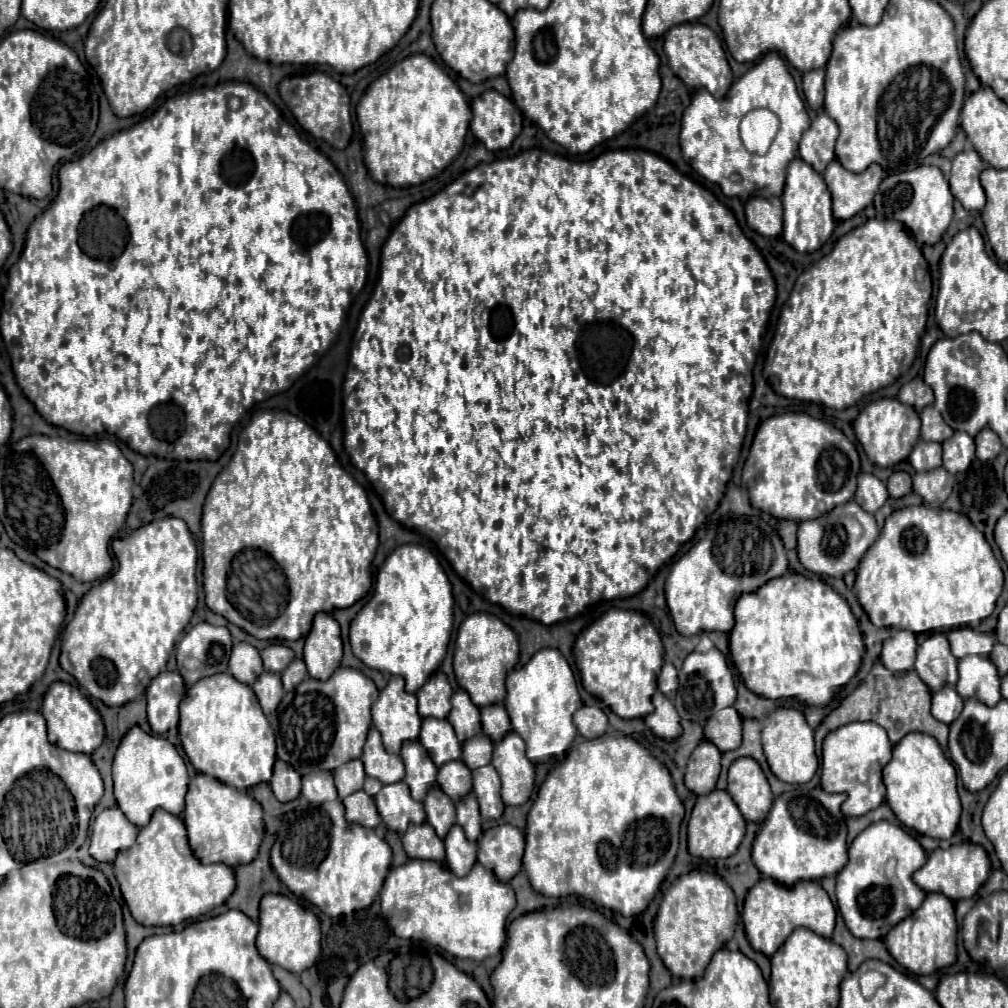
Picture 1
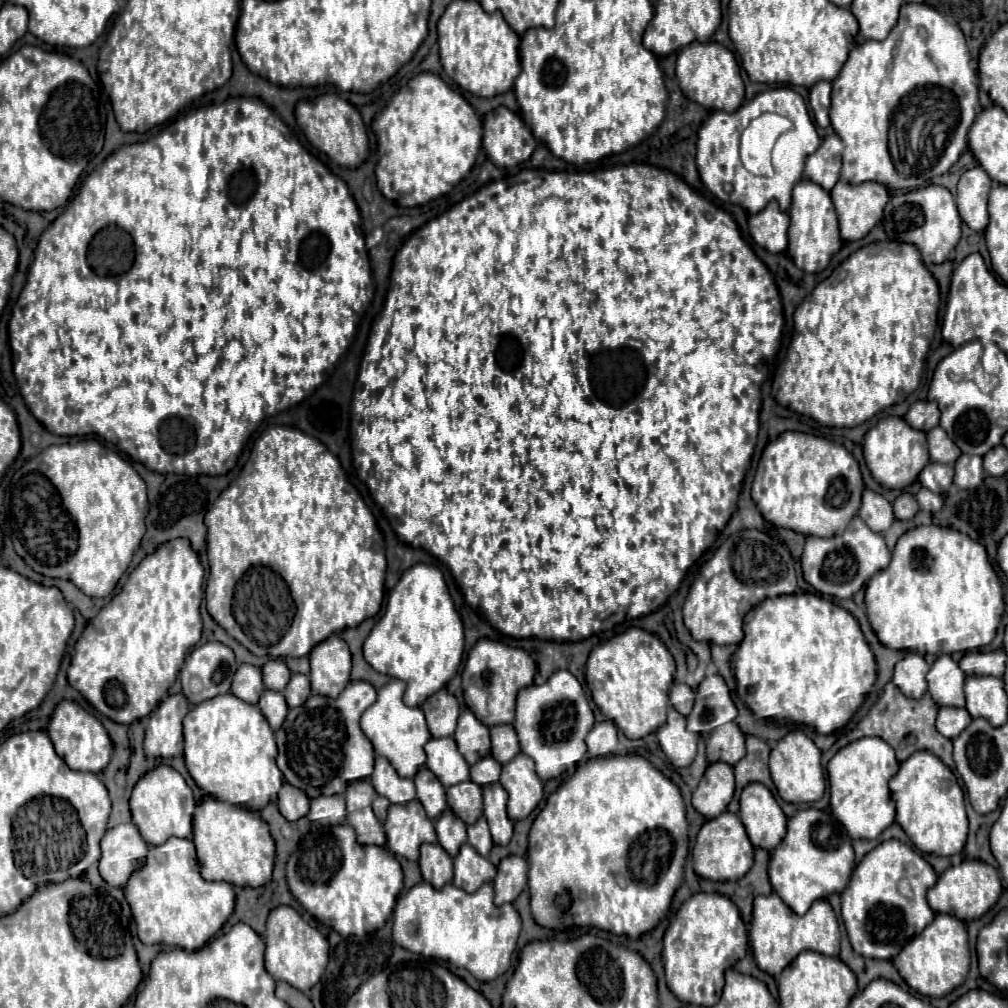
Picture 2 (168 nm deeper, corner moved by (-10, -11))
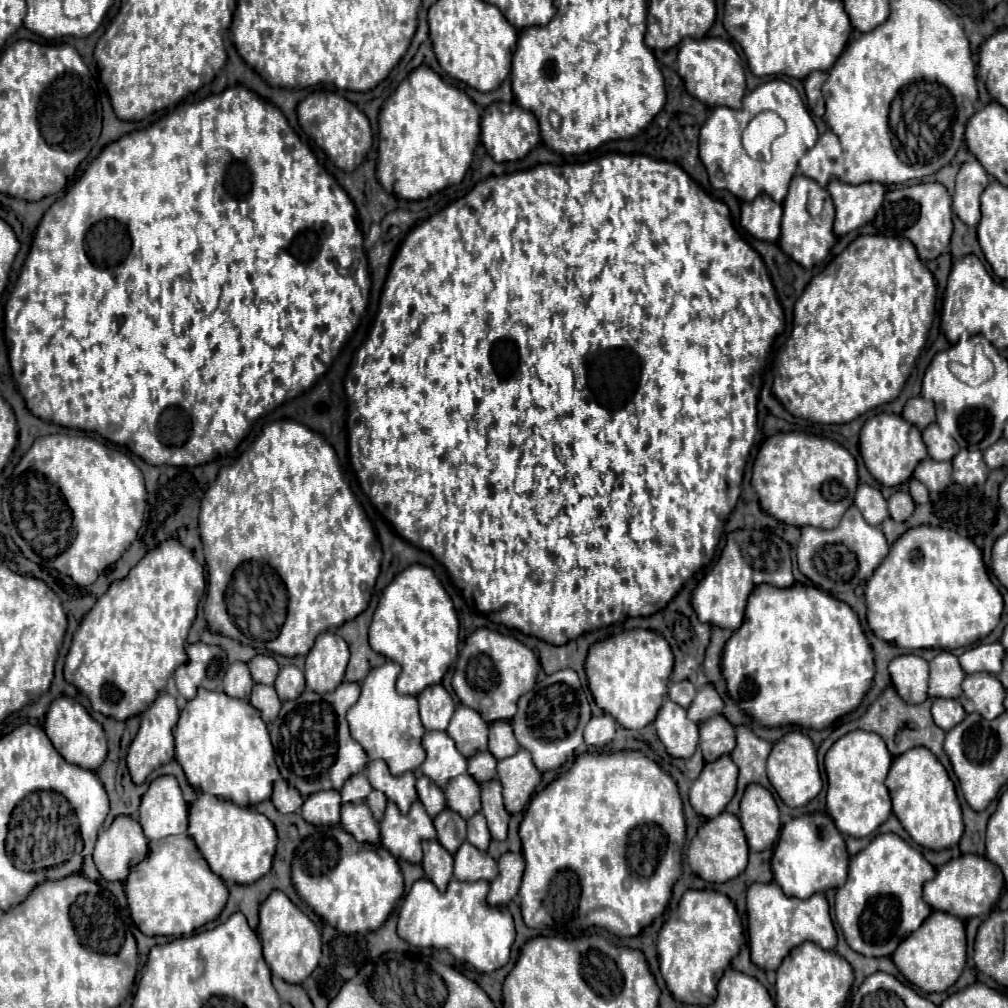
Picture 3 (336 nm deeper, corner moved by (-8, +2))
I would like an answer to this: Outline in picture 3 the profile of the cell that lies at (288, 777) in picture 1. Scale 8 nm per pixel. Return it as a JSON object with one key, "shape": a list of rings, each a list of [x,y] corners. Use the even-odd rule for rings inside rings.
{"shape":[[[278,778],[278,780],[274,782],[272,802],[274,802],[274,806],[276,806],[282,814],[290,814],[290,812],[296,812],[296,810],[302,806],[304,798],[302,798],[302,794],[300,794],[292,784],[288,784],[284,778]]]}

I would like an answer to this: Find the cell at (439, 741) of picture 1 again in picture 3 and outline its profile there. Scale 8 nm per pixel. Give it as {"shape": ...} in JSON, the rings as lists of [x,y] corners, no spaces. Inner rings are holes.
{"shape":[[[426,732],[422,736],[422,746],[426,750],[426,760],[420,766],[420,772],[432,778],[440,788],[444,788],[450,778],[466,772],[466,758],[456,750],[448,732]]]}

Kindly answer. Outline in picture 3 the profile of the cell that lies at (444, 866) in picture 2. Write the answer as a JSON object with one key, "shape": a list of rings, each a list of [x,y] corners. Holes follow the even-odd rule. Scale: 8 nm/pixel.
{"shape":[[[428,840],[424,842],[422,868],[426,872],[426,878],[432,880],[440,892],[444,892],[452,878],[452,854],[444,850],[438,840]]]}

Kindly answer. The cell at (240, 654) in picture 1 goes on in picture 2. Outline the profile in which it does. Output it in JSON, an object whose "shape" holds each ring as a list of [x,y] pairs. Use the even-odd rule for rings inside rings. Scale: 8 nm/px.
{"shape":[[[240,665],[236,675],[234,675],[230,693],[236,695],[242,701],[254,705],[254,703],[258,703],[262,691],[264,691],[264,687],[262,687],[262,673],[260,673],[260,669],[254,667],[254,665]]]}

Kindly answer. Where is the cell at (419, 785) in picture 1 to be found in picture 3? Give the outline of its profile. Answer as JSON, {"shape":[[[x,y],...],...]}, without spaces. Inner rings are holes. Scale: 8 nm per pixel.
{"shape":[[[420,774],[416,778],[416,790],[418,790],[418,798],[424,804],[424,808],[428,810],[428,814],[434,818],[440,810],[446,808],[444,802],[444,792],[440,786],[436,786],[436,782],[432,782],[428,776]]]}

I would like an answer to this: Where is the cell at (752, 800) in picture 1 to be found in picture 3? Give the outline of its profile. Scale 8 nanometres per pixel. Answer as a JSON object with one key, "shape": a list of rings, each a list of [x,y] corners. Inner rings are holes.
{"shape":[[[748,786],[740,800],[740,822],[750,850],[772,848],[780,832],[780,812],[774,796],[764,786]]]}

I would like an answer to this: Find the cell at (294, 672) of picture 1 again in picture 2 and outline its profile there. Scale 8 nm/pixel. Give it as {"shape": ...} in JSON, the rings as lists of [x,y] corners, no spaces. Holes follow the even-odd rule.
{"shape":[[[292,675],[290,683],[282,691],[282,695],[286,697],[288,707],[298,707],[298,705],[306,703],[306,699],[310,697],[310,679],[306,675]]]}

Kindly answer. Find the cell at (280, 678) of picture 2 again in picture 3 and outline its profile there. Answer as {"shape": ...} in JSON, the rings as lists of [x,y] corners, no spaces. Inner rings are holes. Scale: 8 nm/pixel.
{"shape":[[[258,654],[250,660],[250,672],[258,684],[274,684],[276,674],[280,672],[278,662],[270,654]]]}

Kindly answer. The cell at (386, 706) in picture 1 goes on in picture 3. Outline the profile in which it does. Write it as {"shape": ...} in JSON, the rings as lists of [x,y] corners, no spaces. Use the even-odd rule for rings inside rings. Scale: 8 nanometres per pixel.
{"shape":[[[386,662],[378,668],[372,668],[362,684],[362,694],[358,702],[348,710],[350,734],[356,742],[362,744],[368,758],[384,758],[392,774],[404,774],[408,770],[416,770],[424,760],[422,734],[424,726],[420,726],[420,716],[416,710],[414,696],[402,696],[396,692],[396,678],[400,674],[400,664]]]}

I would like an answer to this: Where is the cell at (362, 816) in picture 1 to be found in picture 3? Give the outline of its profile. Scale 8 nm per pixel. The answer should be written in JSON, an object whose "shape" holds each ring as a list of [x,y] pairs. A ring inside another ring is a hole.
{"shape":[[[348,802],[348,804],[344,804],[342,806],[342,820],[340,820],[340,824],[358,842],[366,842],[366,844],[380,842],[378,822],[372,818],[372,812],[368,810],[366,802],[358,802],[358,804]]]}

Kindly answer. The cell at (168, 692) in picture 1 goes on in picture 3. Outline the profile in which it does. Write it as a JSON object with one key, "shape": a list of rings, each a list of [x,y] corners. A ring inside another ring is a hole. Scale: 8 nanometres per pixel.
{"shape":[[[162,692],[156,698],[156,702],[152,702],[152,706],[146,712],[140,714],[140,730],[134,736],[134,740],[130,744],[130,750],[128,750],[128,768],[130,768],[132,780],[136,784],[144,782],[144,778],[154,768],[158,768],[160,764],[174,758],[174,744],[176,744],[174,728],[176,728],[178,716],[180,716],[180,708],[176,704],[176,698],[172,694],[168,694],[168,692]]]}

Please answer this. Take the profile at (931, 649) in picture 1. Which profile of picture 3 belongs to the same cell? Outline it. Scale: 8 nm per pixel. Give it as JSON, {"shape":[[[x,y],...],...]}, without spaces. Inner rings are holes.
{"shape":[[[944,650],[930,660],[930,688],[928,688],[930,698],[958,698],[962,694],[962,688],[960,688],[962,680],[964,680],[964,670],[952,652]]]}

